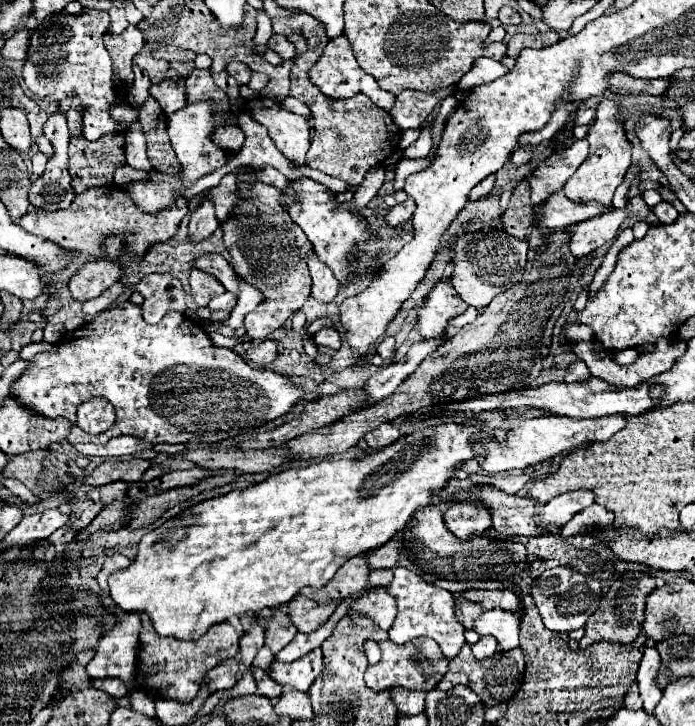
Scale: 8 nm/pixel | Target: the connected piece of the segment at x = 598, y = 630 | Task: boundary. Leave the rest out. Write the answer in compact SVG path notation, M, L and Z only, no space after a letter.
M624 574L618 580L612 582L608 594L602 598L598 610L588 618L586 622L586 634L580 640L580 648L588 648L596 642L608 640L608 642L620 642L620 644L628 644L632 640L636 640L636 636L642 630L642 622L644 622L644 610L646 610L646 598L650 596L650 592L656 588L656 580L648 574Z

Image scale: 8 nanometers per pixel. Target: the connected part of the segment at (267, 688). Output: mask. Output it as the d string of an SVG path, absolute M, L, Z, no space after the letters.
M254 668L254 678L258 684L258 694L266 696L266 698L278 698L282 694L282 686L272 682L272 678L268 678L268 672L262 668Z

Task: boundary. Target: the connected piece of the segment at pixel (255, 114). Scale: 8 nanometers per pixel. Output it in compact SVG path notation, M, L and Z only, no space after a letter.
M262 96L246 102L244 112L248 112L258 124L266 126L272 142L290 162L304 166L310 148L310 126L304 116L284 110L280 108L280 102Z

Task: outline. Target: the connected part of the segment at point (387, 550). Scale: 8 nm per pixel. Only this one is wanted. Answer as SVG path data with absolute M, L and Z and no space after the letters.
M392 538L392 542L386 542L384 546L380 546L380 550L372 550L370 552L368 568L370 570L376 570L376 568L396 568L400 550L402 550L402 540Z

